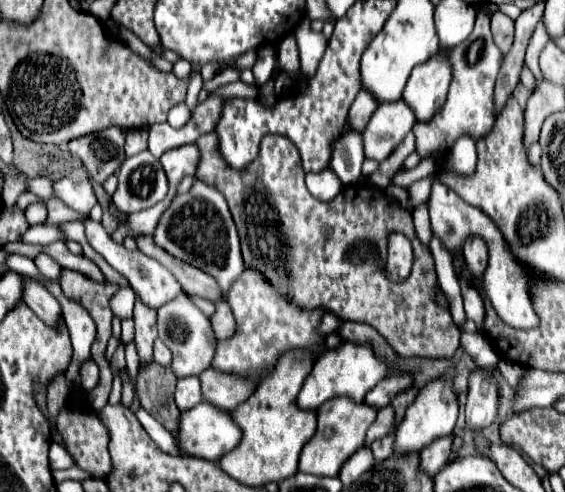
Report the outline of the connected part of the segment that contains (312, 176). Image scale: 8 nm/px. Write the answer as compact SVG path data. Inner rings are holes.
M324 169L320 173L306 173L306 187L312 197L320 201L330 201L340 193L342 183L340 179L336 179L336 175L332 175L332 171Z

